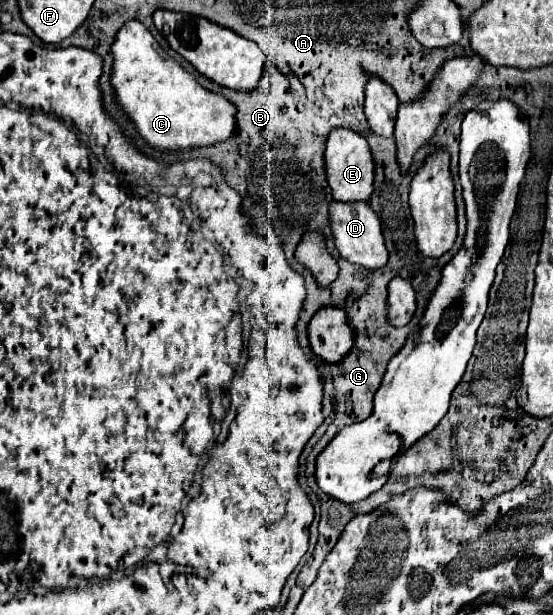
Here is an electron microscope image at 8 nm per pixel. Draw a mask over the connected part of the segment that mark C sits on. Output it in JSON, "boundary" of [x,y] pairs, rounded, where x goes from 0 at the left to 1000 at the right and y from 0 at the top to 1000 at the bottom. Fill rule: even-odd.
{"boundary":[[[237,31],[212,50],[201,86],[208,167],[273,239],[288,246],[378,239],[392,229],[407,229],[421,216],[425,174],[400,154],[367,145],[349,122],[331,115],[331,109],[288,76],[255,34]]]}

